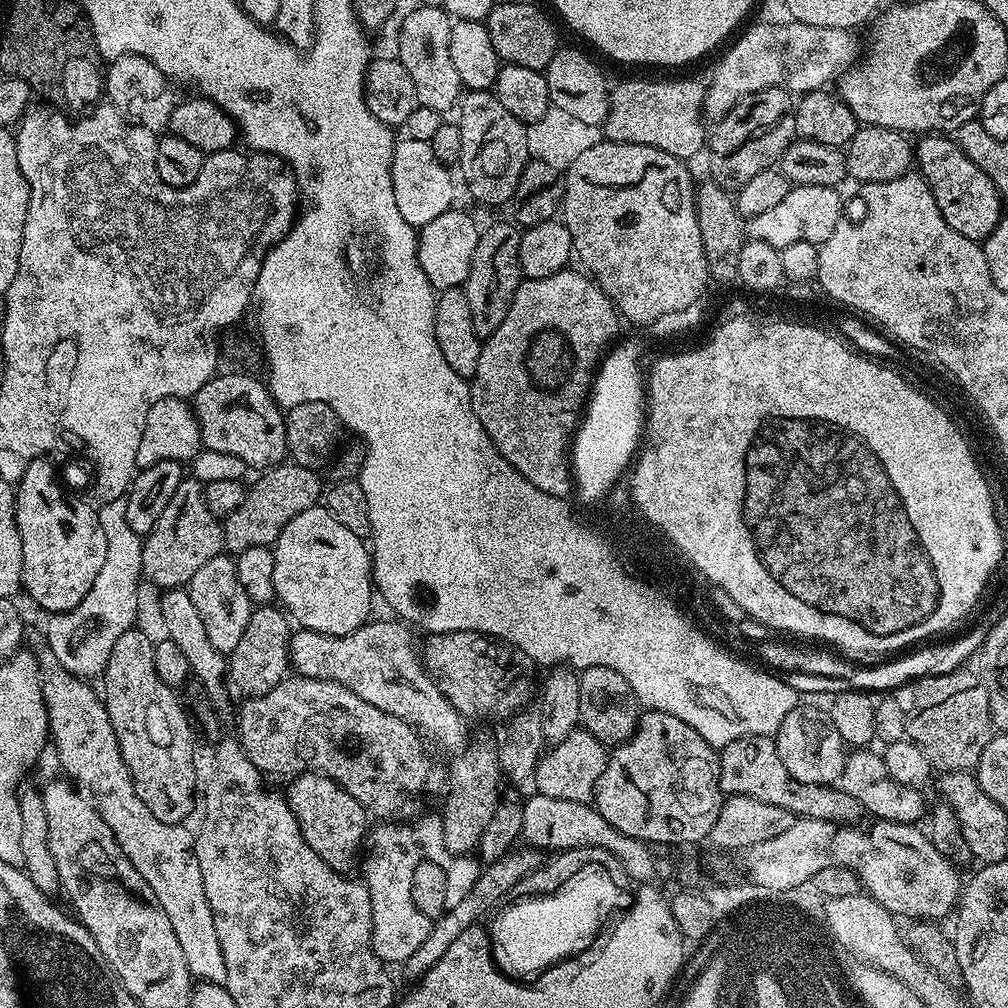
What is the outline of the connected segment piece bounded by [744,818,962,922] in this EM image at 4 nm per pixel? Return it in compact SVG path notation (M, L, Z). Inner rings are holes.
M793 819L790 830L778 834L778 838L766 838L766 842L758 842L758 846L744 852L748 868L755 873L756 880L778 888L807 884L818 874L818 870L826 870L826 866L849 868L859 878L867 895L878 901L894 917L909 916L907 919L912 922L940 922L948 911L949 915L957 907L962 891L961 869L938 854L938 850L934 850L931 836L915 824L885 820L876 820L869 828L860 827L856 824L835 824L829 820Z

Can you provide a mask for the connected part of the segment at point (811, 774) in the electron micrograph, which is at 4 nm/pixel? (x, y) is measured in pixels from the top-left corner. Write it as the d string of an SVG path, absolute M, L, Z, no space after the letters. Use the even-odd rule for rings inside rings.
M798 706L786 714L782 726L774 733L778 754L786 770L798 778L798 782L835 785L844 773L846 745L823 715L812 708Z

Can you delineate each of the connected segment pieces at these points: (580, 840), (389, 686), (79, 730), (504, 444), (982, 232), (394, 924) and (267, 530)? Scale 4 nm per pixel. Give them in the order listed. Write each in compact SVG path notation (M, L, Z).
M540 793L524 804L524 820L522 828L523 839L531 846L550 852L566 849L593 847L610 852L624 866L628 877L636 880L635 883L644 884L658 872L658 864L653 849L643 840L630 838L614 829L598 814L591 803L572 802L569 799L550 798Z
M369 621L348 635L332 636L299 629L289 639L289 663L305 678L341 683L379 710L406 722L425 737L437 740L444 748L460 750L469 743L465 717L438 690L424 668L423 657L415 644L411 627L403 621Z
M47 646L40 648L36 652L40 697L44 699L44 708L48 712L50 744L56 747L61 766L85 793L94 797L96 810L106 826L110 826L118 846L134 870L146 878L150 890L154 890L154 898L158 898L162 910L166 910L166 918L170 918L170 926L174 926L174 934L182 946L182 954L186 954L193 977L202 982L224 985L226 958L222 958L214 914L210 914L210 902L206 902L193 829L187 823L162 822L162 818L150 814L146 802L138 798L138 790L122 758L101 693L97 689L95 692L89 681L70 674Z
M565 270L558 274L550 274L550 278L538 278L537 280L521 279L517 292L510 302L509 310L506 312L506 318L494 330L492 336L483 341L476 373L470 378L474 414L478 414L478 422L482 422L482 430L486 430L490 442L494 442L494 446L500 451L502 458L506 458L506 462L510 462L510 466L514 466L514 470L518 470L518 474L522 474L522 478L526 478L526 482L530 482L535 488L542 490L546 494L558 497L567 497L573 491L574 483L570 467L570 445L573 443L574 433L581 422L582 413L585 411L589 401L593 377L596 375L597 368L600 367L600 363L606 353L612 348L614 341L617 339L616 331L619 330L620 324L622 325L616 305L600 289L600 285L596 283L595 279L589 278L583 271L580 271L581 273L572 271Z
M928 134L921 140L924 141L915 145L914 160L919 175L924 177L934 194L934 202L938 202L938 210L942 210L942 218L946 218L948 225L958 230L958 234L983 242L994 226L998 226L1002 215L1002 197L994 182L990 182L990 178L986 178L970 158L966 158L951 135Z
M439 815L420 816L413 824L390 823L394 822L380 822L373 832L371 829L367 833L362 880L372 903L372 950L385 965L400 966L406 958L410 958L410 954L414 954L414 950L418 950L418 946L422 946L422 942L426 942L433 920L446 914L446 910L452 909L457 902L462 902L462 898L466 898L466 894L470 894L470 886L474 886L482 868L475 859L471 860L471 855L456 855L446 848Z
M281 462L265 469L259 476L256 486L250 486L245 491L242 506L223 517L224 542L229 553L237 554L250 547L273 545L286 522L302 511L315 507L324 490L319 473L301 464Z

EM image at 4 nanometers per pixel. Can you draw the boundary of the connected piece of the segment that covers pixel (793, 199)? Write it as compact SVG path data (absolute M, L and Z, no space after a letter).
M801 184L789 187L786 198L777 202L770 210L751 217L746 224L749 237L758 242L770 242L775 248L790 246L790 242L810 242L821 245L834 234L834 226L838 226L842 219L840 213L840 196L836 188L826 186L802 186Z

